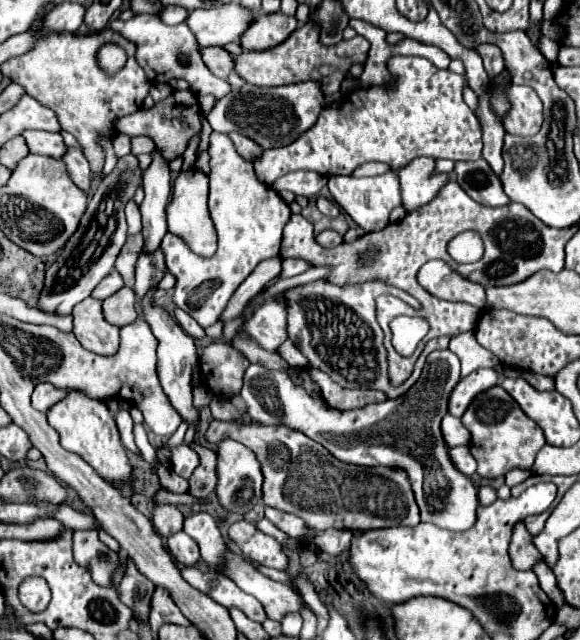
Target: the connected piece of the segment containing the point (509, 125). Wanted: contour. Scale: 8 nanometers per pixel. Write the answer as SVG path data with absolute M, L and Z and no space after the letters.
M510 85L512 109L504 117L504 129L512 135L534 135L542 125L542 101L528 86Z

